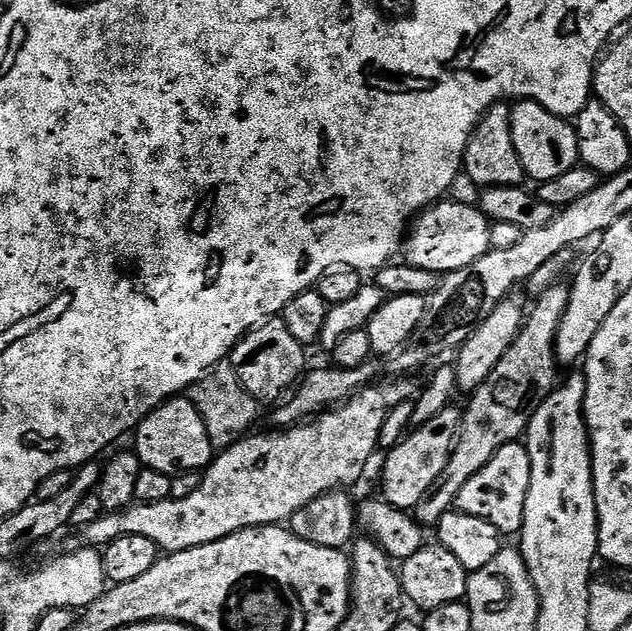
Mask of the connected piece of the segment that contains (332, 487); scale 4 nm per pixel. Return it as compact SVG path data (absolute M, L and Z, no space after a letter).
M391 377L388 383L372 382L363 388L362 391L356 391L346 403L336 406L334 409L327 409L318 417L312 418L310 421L300 422L298 425L288 426L280 435L255 435L244 437L238 443L234 443L225 451L220 451L211 460L211 466L202 472L202 479L197 489L183 500L175 500L173 498L166 499L160 503L135 503L125 511L113 511L103 513L99 519L93 521L88 527L82 528L82 542L86 546L102 549L108 547L113 541L117 541L117 537L125 537L132 535L133 537L149 537L149 541L153 541L159 546L160 552L170 553L172 551L188 551L189 549L197 549L201 545L209 545L213 541L221 541L226 535L232 535L238 531L244 531L246 527L269 527L272 525L283 525L290 520L291 514L297 509L301 509L309 501L313 501L317 497L321 497L326 491L337 491L340 489L350 488L350 483L355 483L363 475L363 466L371 459L371 454L376 454L379 445L379 434L381 433L381 425L385 425L385 417L389 417L389 413L393 413L393 409L397 409L397 405L414 400L417 395L417 387L410 383L407 377Z

